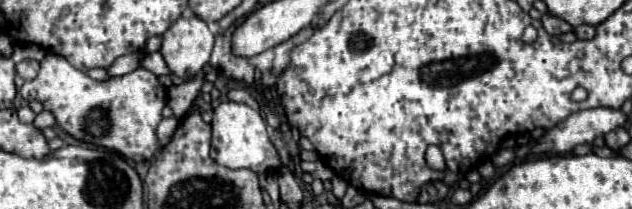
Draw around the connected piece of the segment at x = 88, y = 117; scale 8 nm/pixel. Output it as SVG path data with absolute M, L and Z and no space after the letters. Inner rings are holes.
M46 53L46 57L40 61L38 77L32 81L26 81L20 89L20 95L28 101L32 99L40 101L42 107L54 115L56 125L62 127L70 137L78 141L88 141L94 145L100 143L98 147L112 149L130 161L146 161L146 159L152 159L156 151L160 151L156 127L162 121L162 109L166 105L166 87L158 81L156 75L152 75L144 67L138 67L136 71L122 77L96 81L96 79L90 79L86 73L74 69L62 55ZM92 109L106 109L110 113L110 129L108 129L106 113L92 111ZM84 129L96 137L104 135L106 131L108 135L104 135L102 139L96 139L88 135Z

